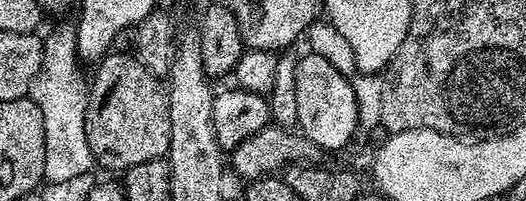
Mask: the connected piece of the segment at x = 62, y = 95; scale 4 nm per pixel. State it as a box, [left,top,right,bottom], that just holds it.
[29,19,94,183]

